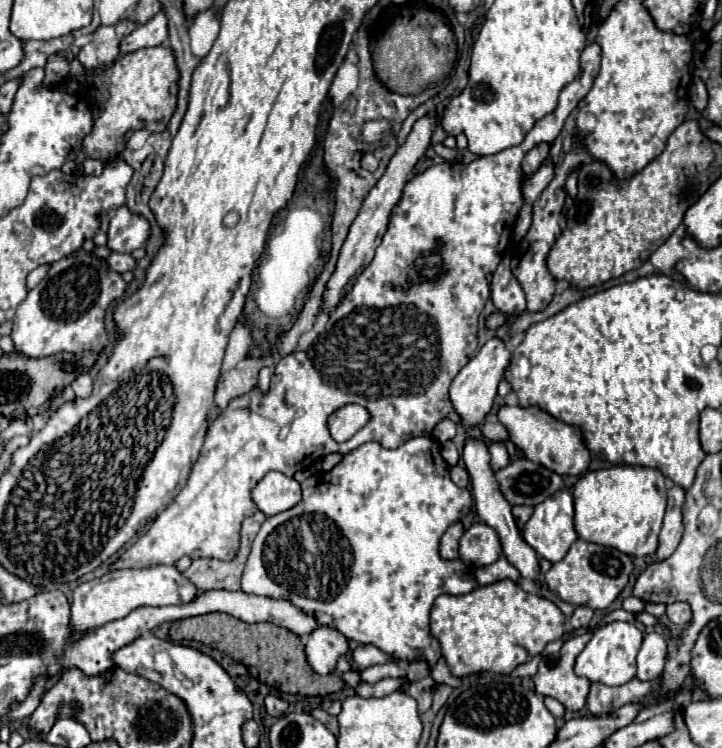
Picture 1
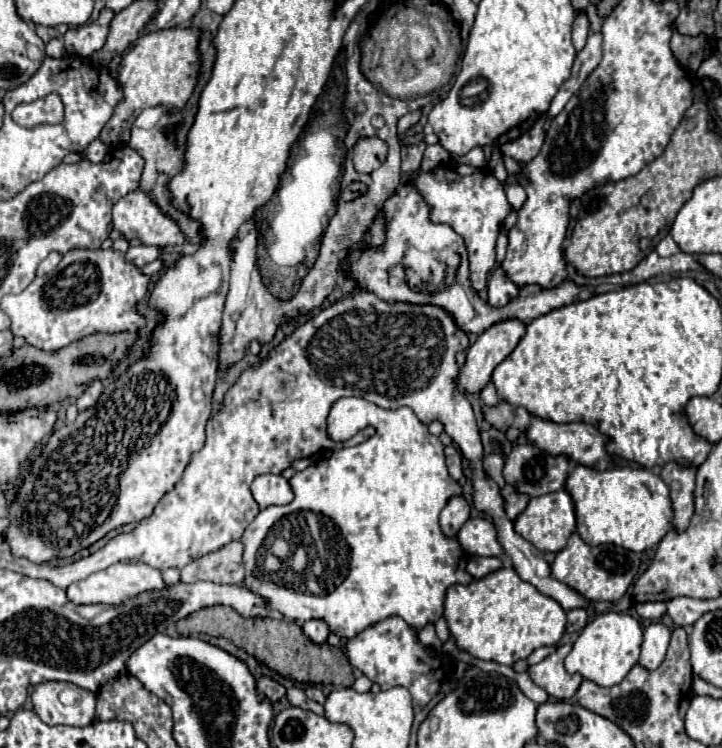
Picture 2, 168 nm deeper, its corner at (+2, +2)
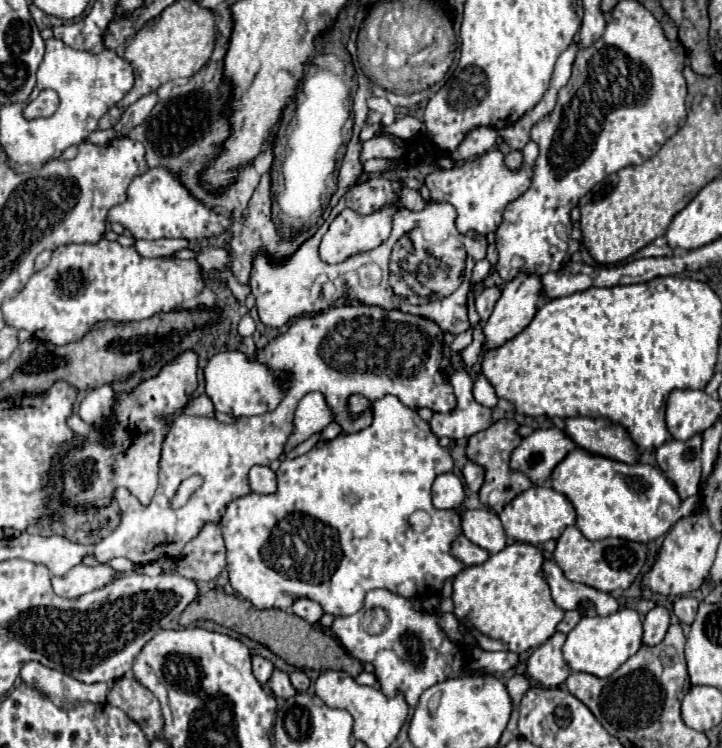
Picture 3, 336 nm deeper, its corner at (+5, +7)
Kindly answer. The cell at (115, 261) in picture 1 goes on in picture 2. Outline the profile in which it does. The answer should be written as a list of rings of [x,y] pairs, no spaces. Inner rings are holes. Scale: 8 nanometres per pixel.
[[[139,245],[139,247],[129,247],[129,251],[125,253],[125,261],[137,267],[143,267],[151,261],[155,261],[159,257],[159,247],[147,247],[147,245]]]

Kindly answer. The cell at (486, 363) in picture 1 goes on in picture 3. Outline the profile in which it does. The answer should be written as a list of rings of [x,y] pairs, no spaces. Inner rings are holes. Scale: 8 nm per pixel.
[[[520,272],[520,276],[516,276],[514,280],[506,282],[502,292],[500,292],[500,298],[494,306],[494,312],[492,316],[488,318],[488,322],[484,324],[484,336],[486,336],[486,342],[484,342],[484,348],[490,350],[490,348],[498,348],[502,346],[506,340],[514,338],[516,334],[520,334],[534,318],[538,306],[540,306],[540,300],[544,298],[544,292],[542,292],[542,280],[538,274],[526,274],[526,272]]]

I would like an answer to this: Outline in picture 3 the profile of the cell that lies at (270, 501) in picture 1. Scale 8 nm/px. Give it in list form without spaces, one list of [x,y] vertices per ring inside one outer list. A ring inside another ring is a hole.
[[[254,466],[248,474],[248,484],[252,492],[272,494],[276,492],[276,474],[268,466]]]

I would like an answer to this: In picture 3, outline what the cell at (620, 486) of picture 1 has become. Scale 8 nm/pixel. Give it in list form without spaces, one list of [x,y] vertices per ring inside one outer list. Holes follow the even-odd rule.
[[[584,448],[572,450],[554,470],[552,470],[552,488],[560,494],[564,494],[574,510],[576,510],[576,526],[588,540],[604,540],[604,538],[624,538],[634,542],[650,542],[658,536],[664,536],[672,524],[678,520],[678,510],[682,500],[678,498],[676,490],[670,486],[666,476],[650,466],[650,464],[624,464],[612,458],[596,456],[586,452]]]

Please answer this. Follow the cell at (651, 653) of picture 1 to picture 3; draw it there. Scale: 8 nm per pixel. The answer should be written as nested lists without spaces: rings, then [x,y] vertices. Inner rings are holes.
[[[654,606],[644,618],[644,644],[658,644],[670,626],[670,612],[666,606]]]

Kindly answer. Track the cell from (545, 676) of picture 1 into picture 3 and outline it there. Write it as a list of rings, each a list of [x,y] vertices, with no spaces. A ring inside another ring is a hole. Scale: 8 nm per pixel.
[[[556,632],[542,646],[538,646],[528,658],[526,664],[528,676],[546,688],[560,686],[570,674],[570,668],[562,656],[564,640],[566,634]]]

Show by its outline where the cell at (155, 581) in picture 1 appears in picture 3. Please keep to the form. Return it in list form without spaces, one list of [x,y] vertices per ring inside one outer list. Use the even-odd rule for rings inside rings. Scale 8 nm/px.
[[[100,564],[100,566],[76,566],[72,568],[68,574],[60,576],[60,578],[52,578],[52,588],[58,596],[64,598],[78,598],[82,594],[88,594],[92,590],[98,590],[102,586],[106,586],[108,582],[112,582],[118,576],[118,572],[114,568],[110,568],[108,564]]]

